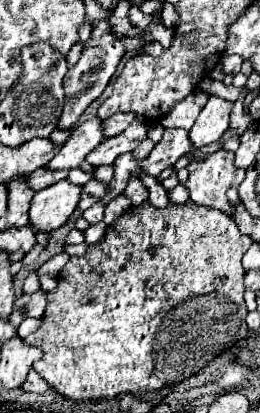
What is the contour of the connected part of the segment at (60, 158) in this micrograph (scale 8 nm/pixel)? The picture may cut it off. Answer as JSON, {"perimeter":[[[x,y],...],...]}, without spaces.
{"perimeter":[[[99,116],[79,124],[73,128],[71,138],[61,146],[61,150],[55,154],[55,158],[47,164],[51,170],[71,170],[79,168],[79,164],[85,160],[85,156],[97,148],[105,140],[103,134],[103,120]]]}

